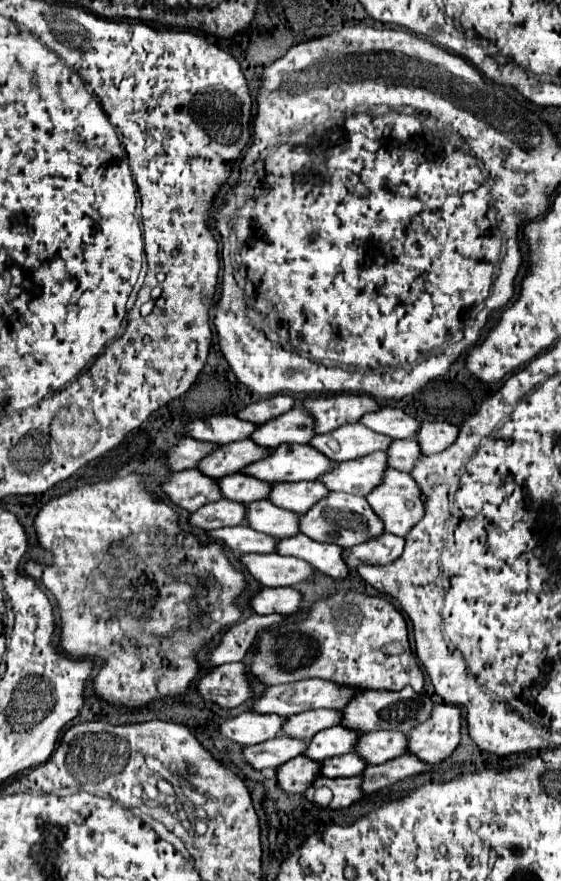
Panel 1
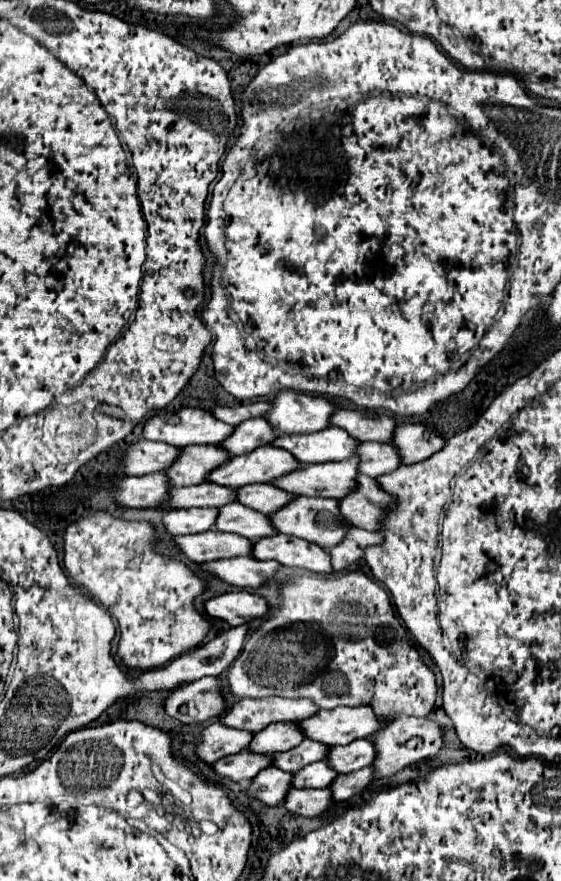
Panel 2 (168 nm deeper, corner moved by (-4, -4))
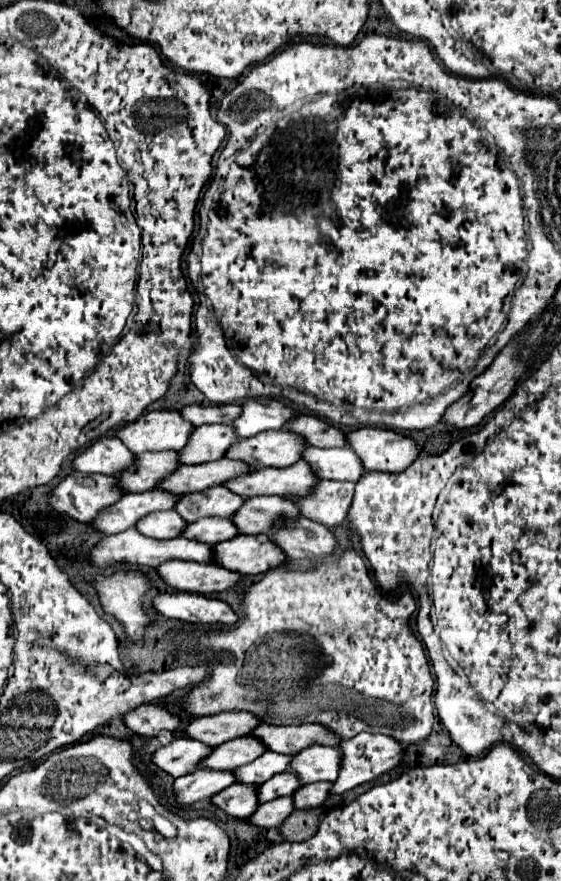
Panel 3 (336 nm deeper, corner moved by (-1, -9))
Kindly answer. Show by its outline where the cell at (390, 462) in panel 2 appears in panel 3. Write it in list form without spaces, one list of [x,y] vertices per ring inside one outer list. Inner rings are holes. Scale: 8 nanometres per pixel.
[[[305,448],[301,460],[307,460],[319,480],[355,482],[365,472],[349,448]]]

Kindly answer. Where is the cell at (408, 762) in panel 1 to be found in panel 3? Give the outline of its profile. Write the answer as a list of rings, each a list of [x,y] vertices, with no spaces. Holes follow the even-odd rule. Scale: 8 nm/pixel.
[[[315,782],[315,784],[305,784],[299,786],[293,794],[293,804],[297,810],[309,810],[309,808],[317,808],[319,804],[323,804],[323,800],[329,796],[329,782]]]

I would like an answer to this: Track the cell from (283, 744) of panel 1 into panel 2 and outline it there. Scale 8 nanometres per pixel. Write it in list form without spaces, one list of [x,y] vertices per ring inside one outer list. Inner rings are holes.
[[[240,751],[238,755],[230,755],[214,763],[214,771],[232,781],[254,779],[254,775],[268,767],[272,767],[272,755],[258,755],[254,751]]]

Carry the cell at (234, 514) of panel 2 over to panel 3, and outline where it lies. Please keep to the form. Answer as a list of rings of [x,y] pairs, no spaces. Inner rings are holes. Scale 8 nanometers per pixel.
[[[207,518],[207,520],[197,520],[193,524],[187,524],[183,530],[183,538],[187,540],[197,540],[205,544],[217,544],[219,540],[227,540],[235,536],[237,528],[231,524],[231,520],[219,520],[219,518]]]

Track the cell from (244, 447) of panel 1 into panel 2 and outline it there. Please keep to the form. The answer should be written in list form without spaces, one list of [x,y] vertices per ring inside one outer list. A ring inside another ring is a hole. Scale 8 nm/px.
[[[202,445],[202,447],[184,447],[182,459],[174,463],[166,475],[172,479],[174,487],[190,487],[208,481],[208,475],[222,467],[230,459],[230,453],[218,445]]]

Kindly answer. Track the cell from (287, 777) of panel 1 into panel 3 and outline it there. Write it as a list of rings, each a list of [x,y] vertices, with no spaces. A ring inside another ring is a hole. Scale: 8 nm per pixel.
[[[231,784],[223,792],[215,794],[211,798],[211,804],[221,808],[225,814],[233,818],[247,818],[257,808],[255,800],[255,784]]]

